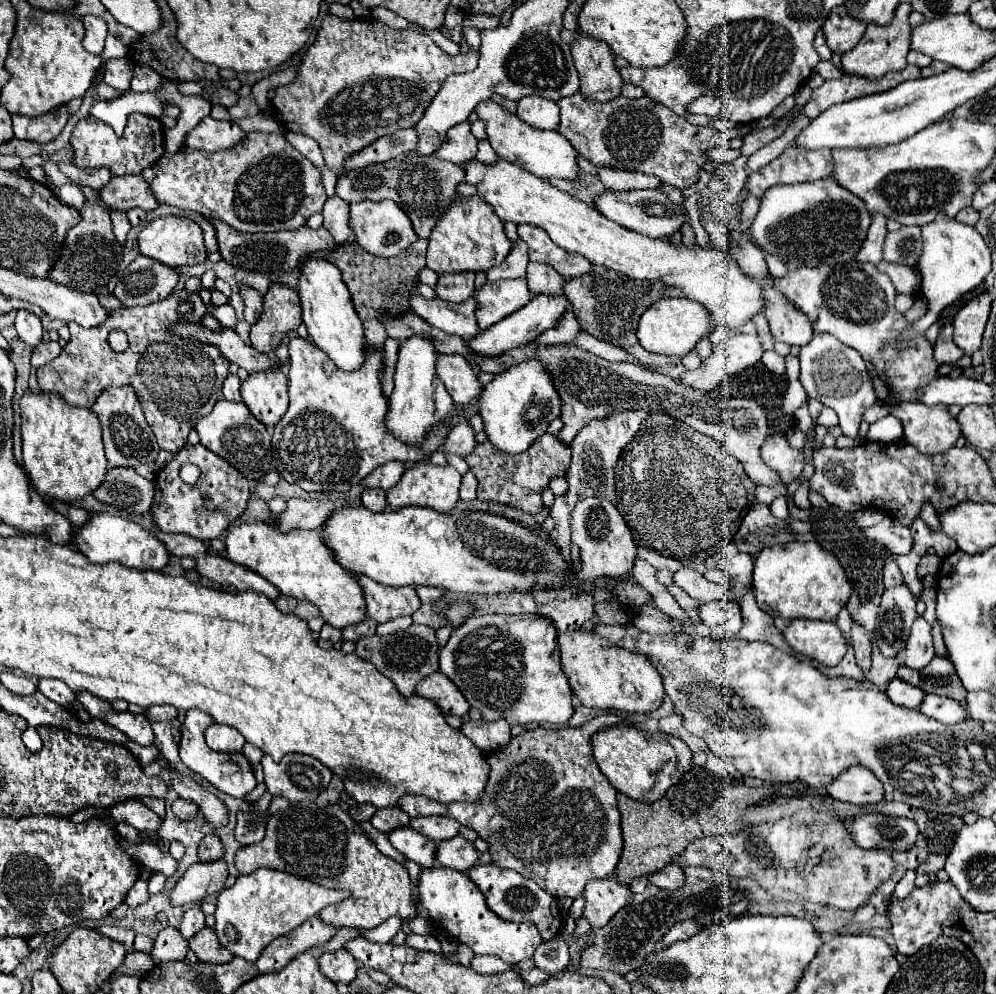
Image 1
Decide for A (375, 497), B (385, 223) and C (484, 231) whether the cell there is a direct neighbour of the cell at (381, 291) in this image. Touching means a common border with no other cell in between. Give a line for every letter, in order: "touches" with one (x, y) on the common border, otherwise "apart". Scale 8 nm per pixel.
A: apart
B: touches (380, 256)
C: touches (426, 252)

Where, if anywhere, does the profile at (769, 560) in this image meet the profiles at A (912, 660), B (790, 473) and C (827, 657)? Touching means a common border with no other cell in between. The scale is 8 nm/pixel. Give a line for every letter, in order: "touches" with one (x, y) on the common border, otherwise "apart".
A: apart
B: apart
C: touches (812, 619)

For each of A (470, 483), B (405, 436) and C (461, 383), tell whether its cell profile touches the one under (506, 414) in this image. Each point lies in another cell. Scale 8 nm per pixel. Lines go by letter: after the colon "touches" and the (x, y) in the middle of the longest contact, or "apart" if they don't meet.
A: apart
B: apart
C: touches (478, 394)

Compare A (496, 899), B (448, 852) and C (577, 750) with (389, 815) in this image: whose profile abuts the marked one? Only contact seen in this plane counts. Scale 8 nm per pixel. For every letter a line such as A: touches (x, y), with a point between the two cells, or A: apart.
A: apart
B: apart
C: touches (403, 811)

